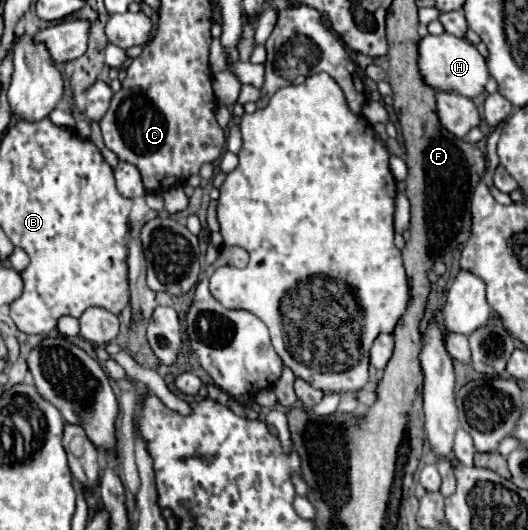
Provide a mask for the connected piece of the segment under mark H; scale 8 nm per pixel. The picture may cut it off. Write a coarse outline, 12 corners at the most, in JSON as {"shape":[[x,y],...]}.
{"shape":[[448,32],[418,42],[428,86],[474,98],[488,70],[466,38]]}

